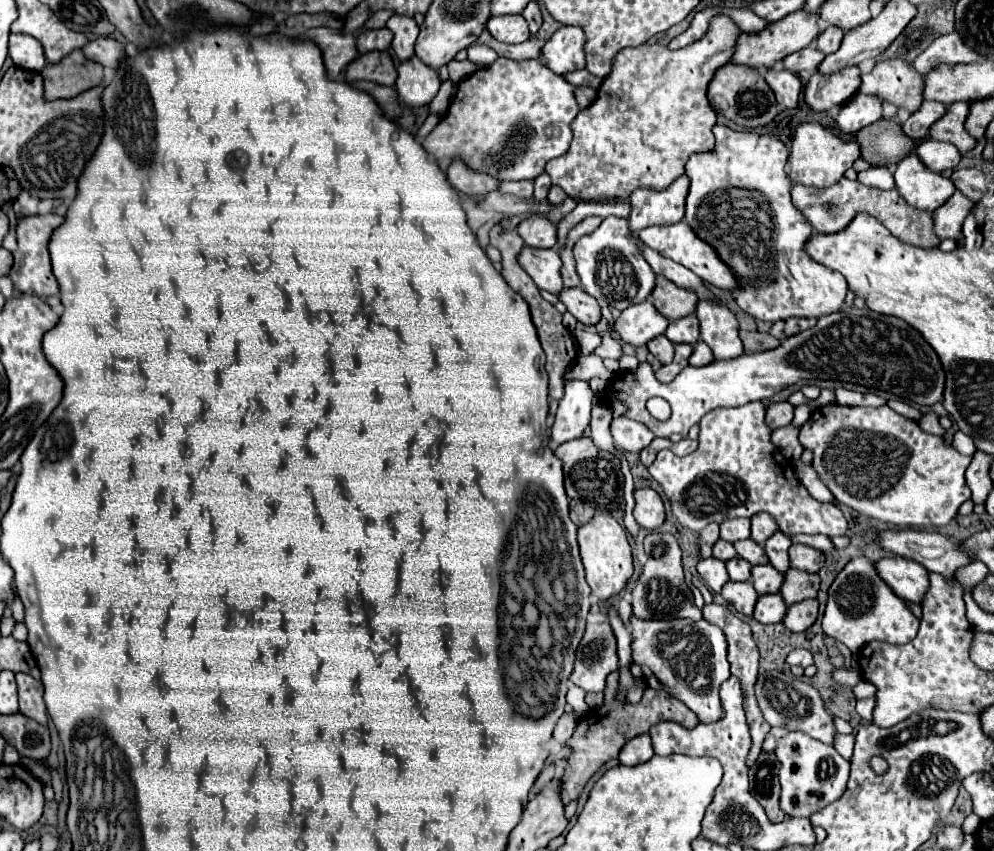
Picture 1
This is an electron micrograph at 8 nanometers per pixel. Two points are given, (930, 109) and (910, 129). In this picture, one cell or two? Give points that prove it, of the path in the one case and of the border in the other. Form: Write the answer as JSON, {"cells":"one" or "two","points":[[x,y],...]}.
{"cells":"one","points":[[908,124]]}

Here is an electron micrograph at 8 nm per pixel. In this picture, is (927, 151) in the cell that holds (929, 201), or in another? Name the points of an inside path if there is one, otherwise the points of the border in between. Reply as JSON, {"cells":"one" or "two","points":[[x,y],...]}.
{"cells":"two","points":[[915,152],[920,161],[930,171],[941,173]]}

